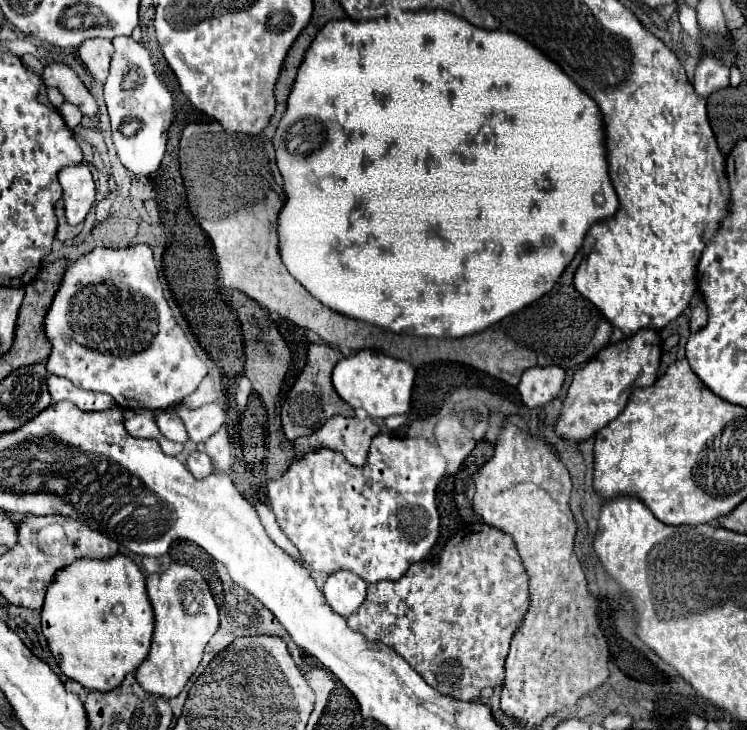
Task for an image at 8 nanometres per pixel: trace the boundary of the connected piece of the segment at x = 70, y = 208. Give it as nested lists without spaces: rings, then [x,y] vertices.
[[[86,164],[66,166],[60,170],[58,180],[64,190],[64,208],[68,224],[78,224],[86,218],[94,204],[94,180]]]

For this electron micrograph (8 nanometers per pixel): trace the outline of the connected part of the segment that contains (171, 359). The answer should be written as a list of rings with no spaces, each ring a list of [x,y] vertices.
[[[146,244],[122,250],[94,248],[90,254],[72,262],[46,314],[44,328],[52,342],[52,352],[46,364],[48,372],[68,378],[82,390],[106,392],[120,408],[172,408],[192,394],[206,376],[206,364],[196,356],[164,298],[152,250]]]

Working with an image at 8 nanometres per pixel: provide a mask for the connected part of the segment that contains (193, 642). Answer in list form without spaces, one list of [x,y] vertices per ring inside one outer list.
[[[170,564],[162,574],[146,576],[146,590],[156,616],[152,646],[146,660],[136,670],[136,680],[150,694],[174,698],[182,692],[192,672],[198,668],[204,646],[218,630],[218,606],[210,594],[206,580],[192,566]]]

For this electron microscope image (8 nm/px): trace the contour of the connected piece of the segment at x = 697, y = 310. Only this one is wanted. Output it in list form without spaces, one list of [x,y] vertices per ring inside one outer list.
[[[696,294],[694,296],[694,300],[692,300],[692,320],[690,320],[690,330],[694,332],[694,330],[700,330],[704,324],[706,324],[706,318],[708,318],[708,314],[706,314],[706,306],[704,306],[704,302],[702,302],[702,298],[700,298],[700,294]]]

